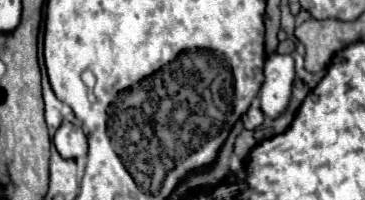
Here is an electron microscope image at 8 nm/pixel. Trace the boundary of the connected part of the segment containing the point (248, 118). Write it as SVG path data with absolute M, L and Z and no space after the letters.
M253 103L251 109L243 115L243 125L245 125L247 131L253 131L253 129L257 129L261 123L263 123L263 115L261 115L261 109L259 109L259 103Z

